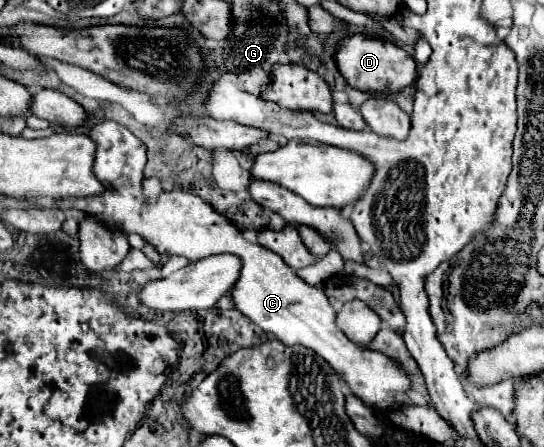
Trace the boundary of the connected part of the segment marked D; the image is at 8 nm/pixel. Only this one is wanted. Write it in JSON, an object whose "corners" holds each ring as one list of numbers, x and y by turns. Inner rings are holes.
{"corners":[[362,33,340,39,334,49,334,61,350,87,356,87,360,91,400,91,416,79,416,61,402,47,382,38,366,37]]}

